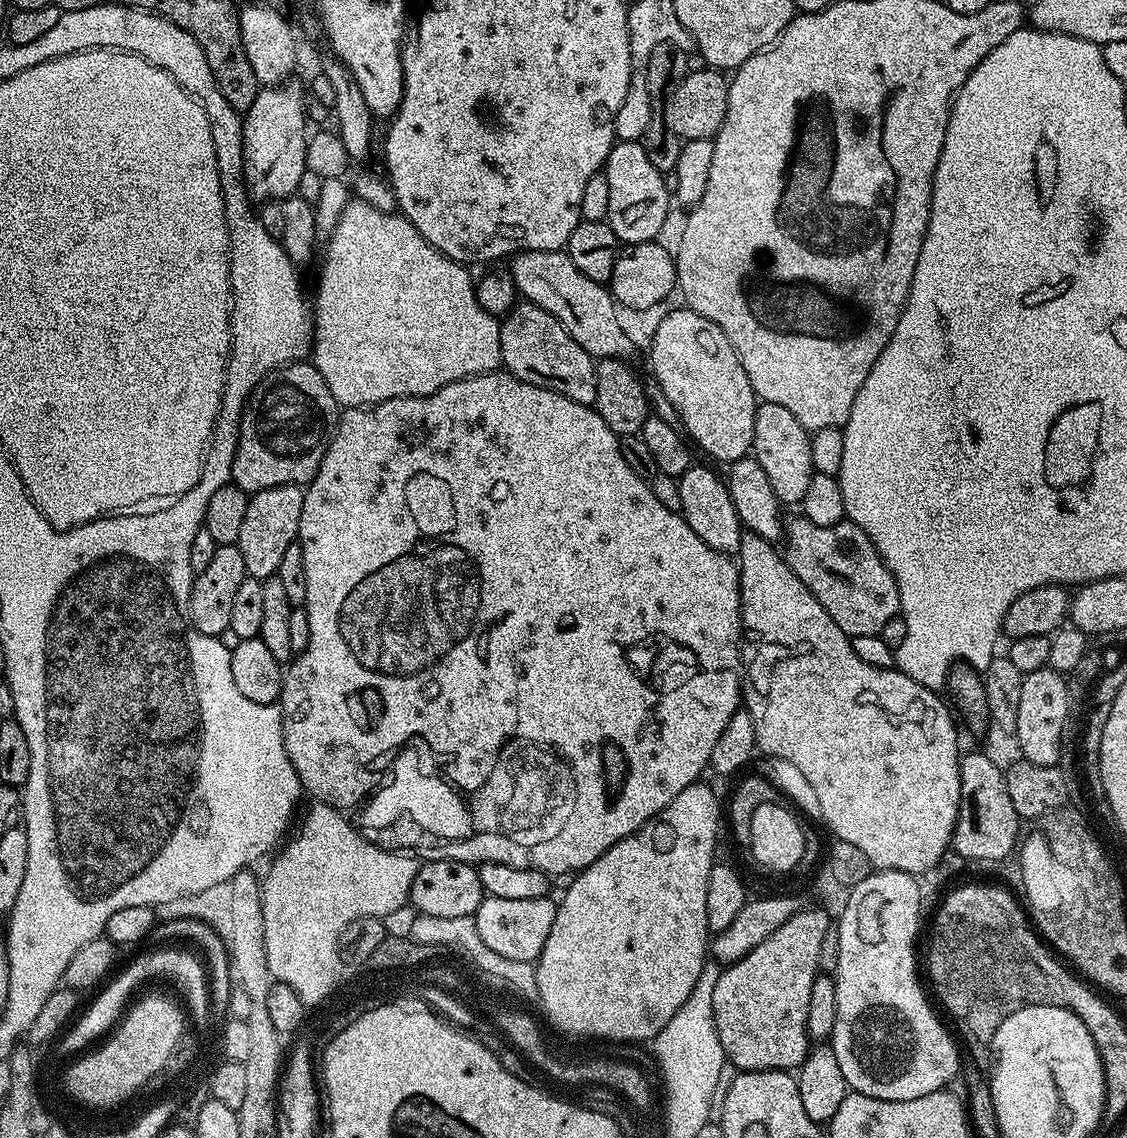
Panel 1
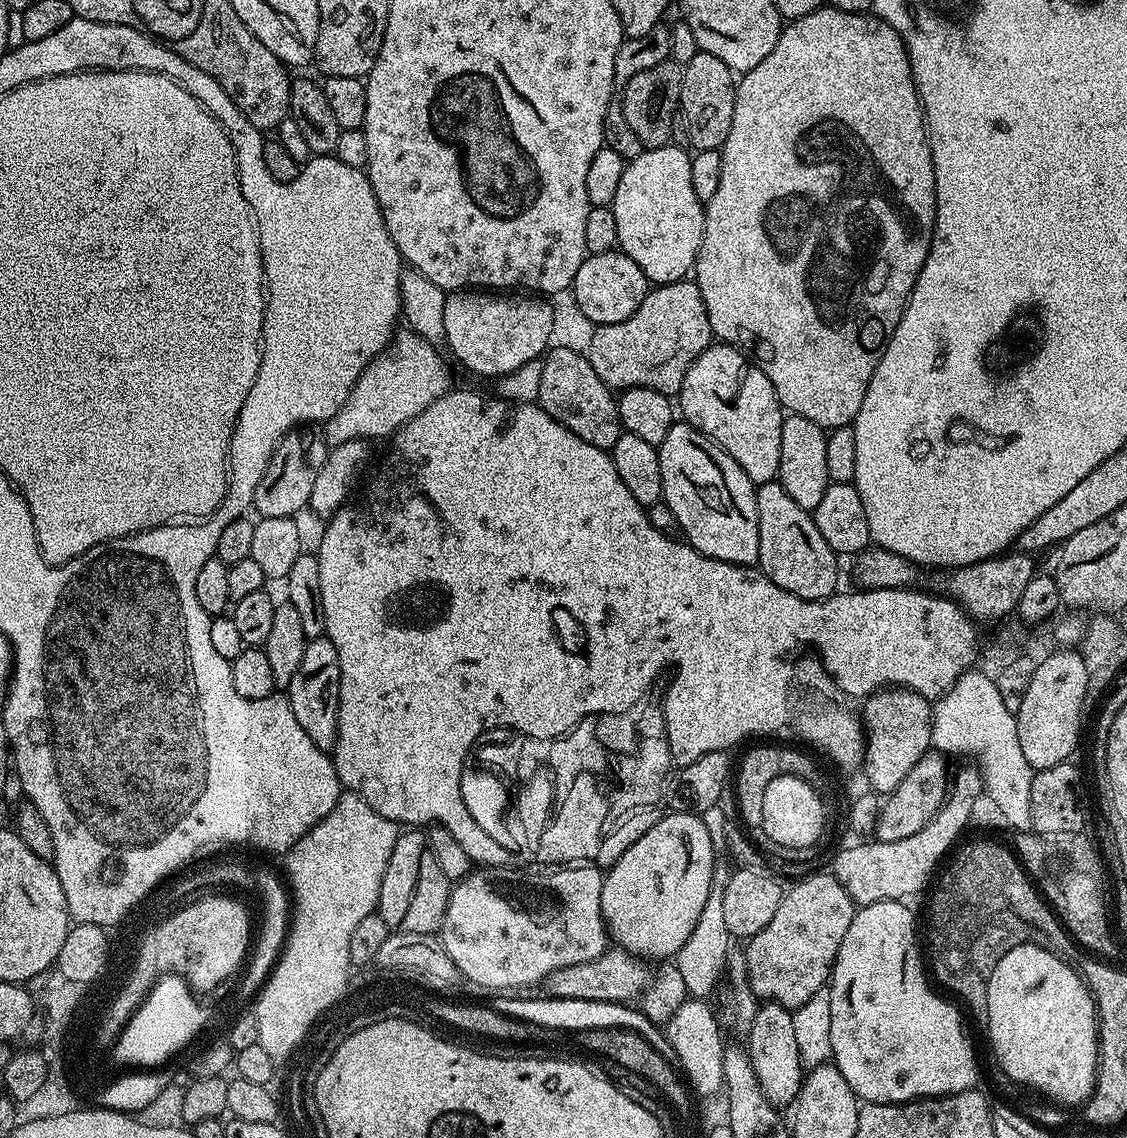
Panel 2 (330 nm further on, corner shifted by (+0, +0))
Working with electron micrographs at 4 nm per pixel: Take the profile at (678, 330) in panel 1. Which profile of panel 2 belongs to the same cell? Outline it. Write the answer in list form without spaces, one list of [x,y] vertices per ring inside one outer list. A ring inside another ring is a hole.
[[[713,342],[708,349],[686,370],[686,378],[682,382],[678,393],[678,412],[685,421],[702,434],[706,434],[742,470],[751,478],[753,484],[759,486],[775,481],[780,474],[782,462],[782,422],[786,415],[785,409],[780,407],[780,399],[774,394],[774,386],[770,386],[770,378],[762,374],[757,364],[753,364],[744,353],[737,348],[723,342]]]

